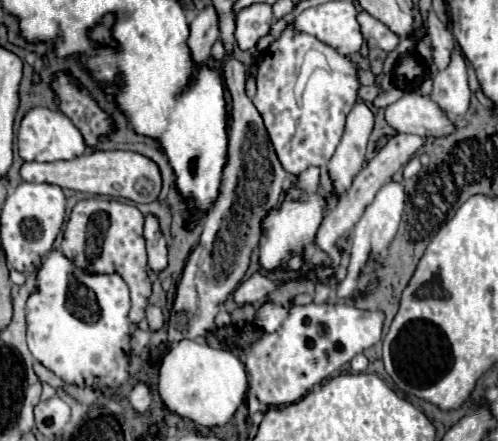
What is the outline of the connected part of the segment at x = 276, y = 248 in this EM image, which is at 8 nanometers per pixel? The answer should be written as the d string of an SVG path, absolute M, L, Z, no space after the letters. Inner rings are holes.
M308 168L298 176L298 184L292 190L286 190L286 200L280 208L274 208L262 222L264 240L260 242L260 264L268 270L298 270L302 264L300 252L304 246L314 244L314 232L324 216L324 200L318 196L318 168Z

